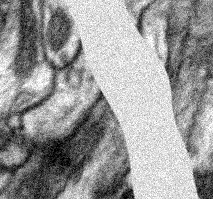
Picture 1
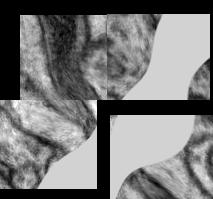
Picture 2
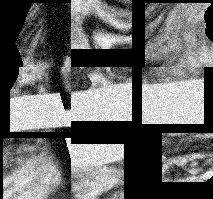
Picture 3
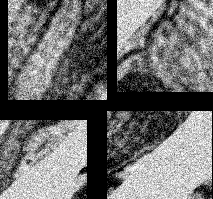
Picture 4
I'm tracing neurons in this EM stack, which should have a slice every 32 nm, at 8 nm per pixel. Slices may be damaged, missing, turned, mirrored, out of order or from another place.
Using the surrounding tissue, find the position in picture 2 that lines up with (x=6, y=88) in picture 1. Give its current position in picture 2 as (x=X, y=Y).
(x=137, y=57)

